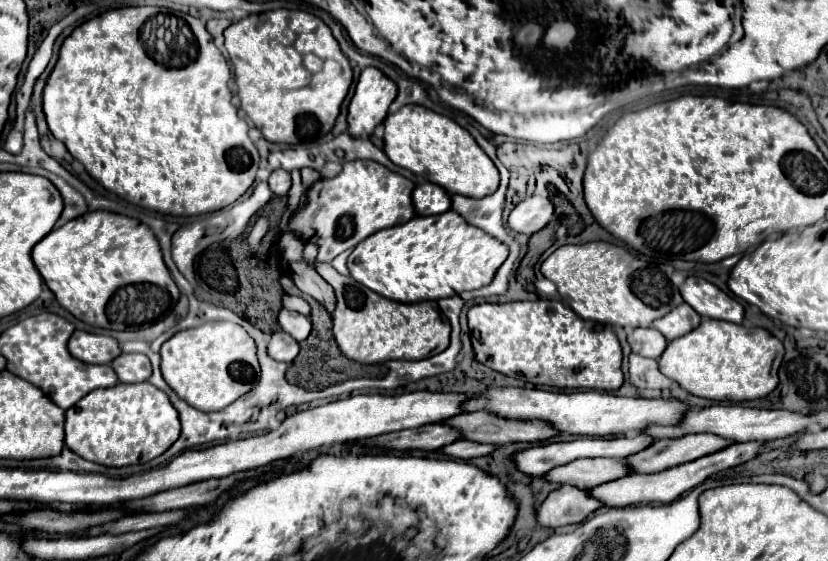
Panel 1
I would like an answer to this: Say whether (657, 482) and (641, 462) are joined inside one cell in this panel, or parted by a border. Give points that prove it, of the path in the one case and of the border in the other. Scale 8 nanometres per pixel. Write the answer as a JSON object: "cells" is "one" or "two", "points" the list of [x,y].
{"cells":"two","points":[[633,472],[635,474],[659,473],[660,471],[667,471],[669,468],[677,467],[705,456]]}

